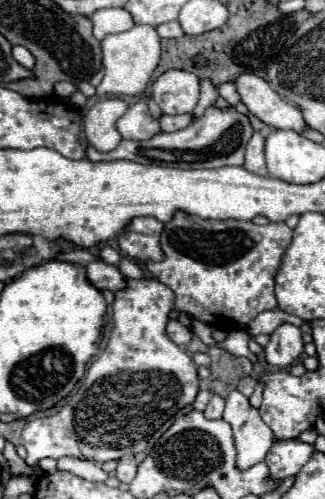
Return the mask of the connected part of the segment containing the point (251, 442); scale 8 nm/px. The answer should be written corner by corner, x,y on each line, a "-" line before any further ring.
237,389
229,393
225,401
223,419
233,429
235,449
237,449
237,469
245,471
255,463
261,463
271,449
275,435
263,423
259,411
249,405
249,399

